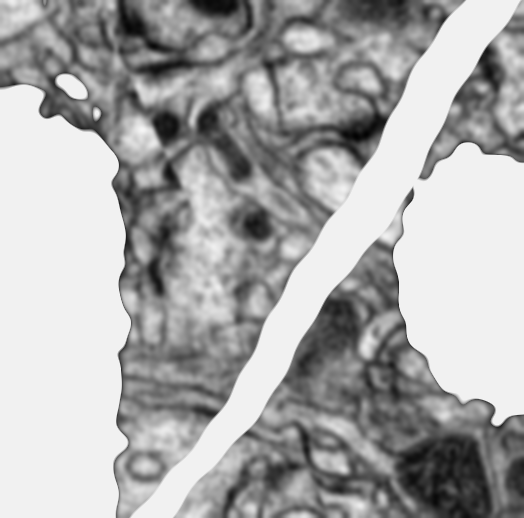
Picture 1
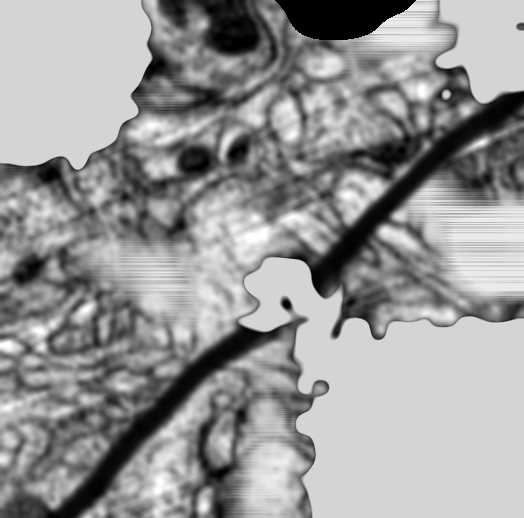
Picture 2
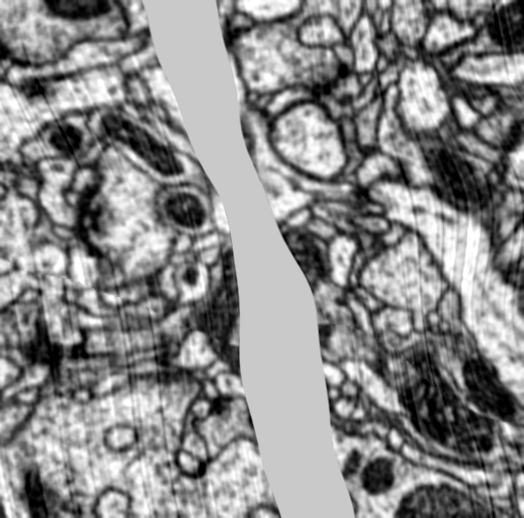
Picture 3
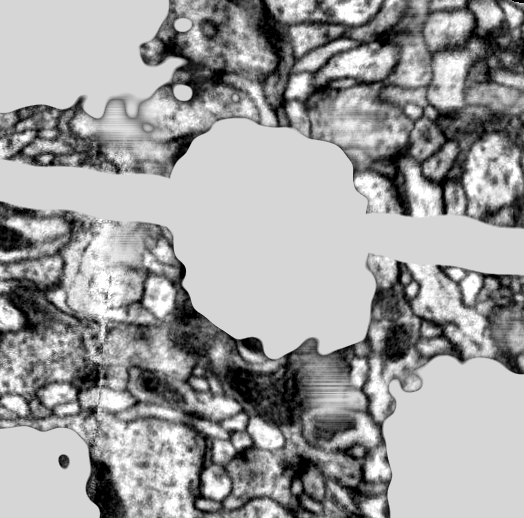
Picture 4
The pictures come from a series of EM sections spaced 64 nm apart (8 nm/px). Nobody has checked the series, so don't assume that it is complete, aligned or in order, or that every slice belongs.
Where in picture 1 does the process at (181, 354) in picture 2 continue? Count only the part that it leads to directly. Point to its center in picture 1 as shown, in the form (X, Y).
(152, 322)

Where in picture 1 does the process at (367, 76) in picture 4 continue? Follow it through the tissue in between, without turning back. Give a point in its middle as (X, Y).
(300, 38)

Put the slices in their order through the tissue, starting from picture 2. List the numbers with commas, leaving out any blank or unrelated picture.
2, 1, 3, 4

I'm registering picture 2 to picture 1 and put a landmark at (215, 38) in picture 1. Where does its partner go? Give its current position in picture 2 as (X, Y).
(241, 74)

